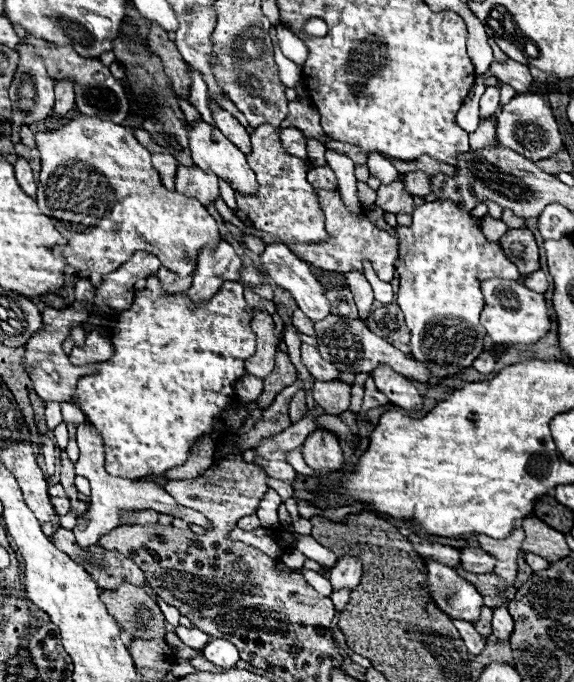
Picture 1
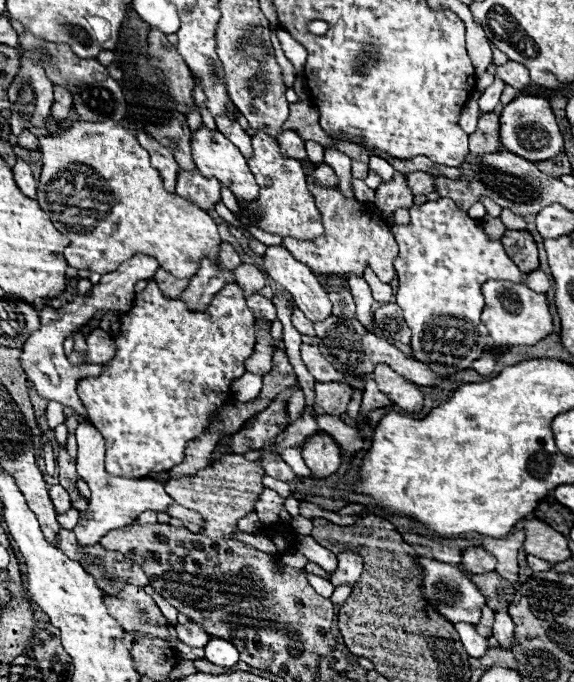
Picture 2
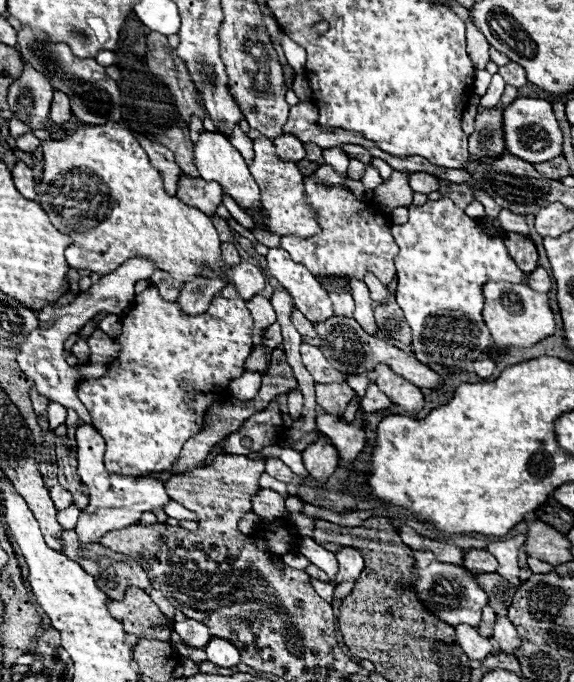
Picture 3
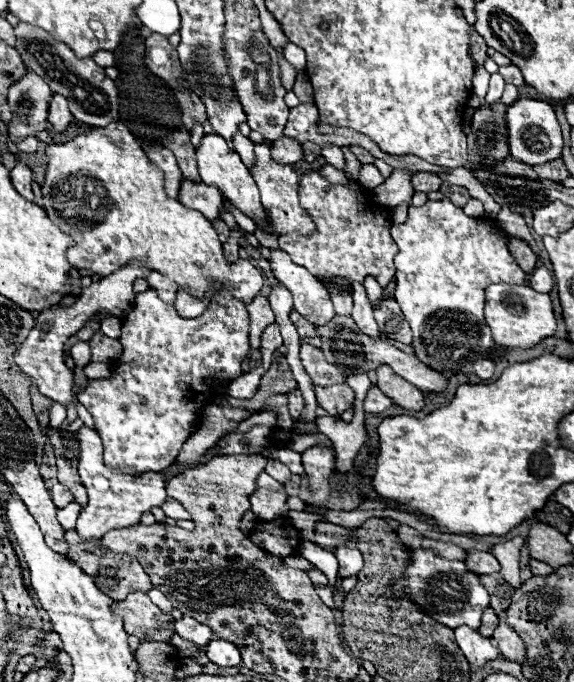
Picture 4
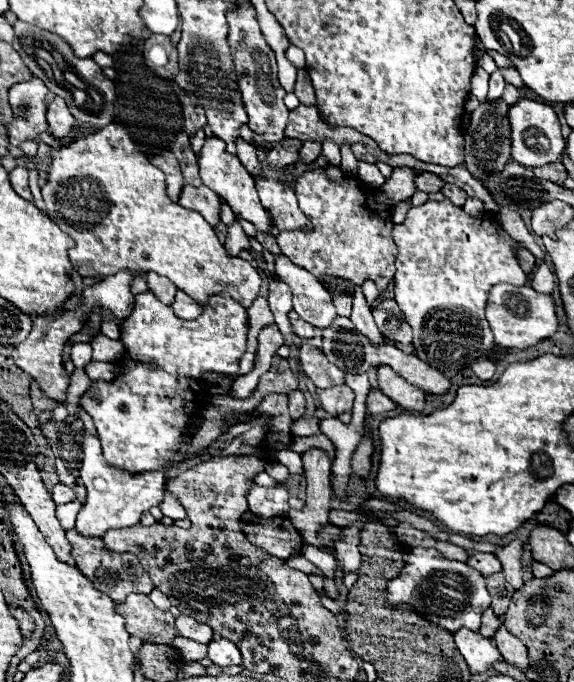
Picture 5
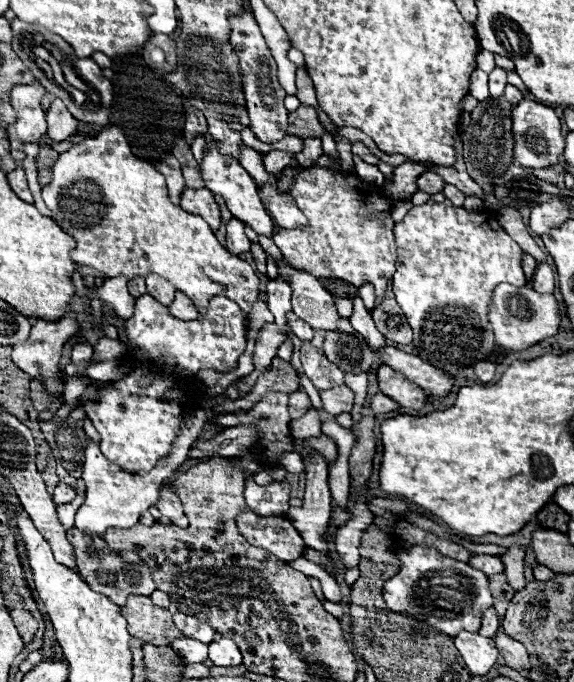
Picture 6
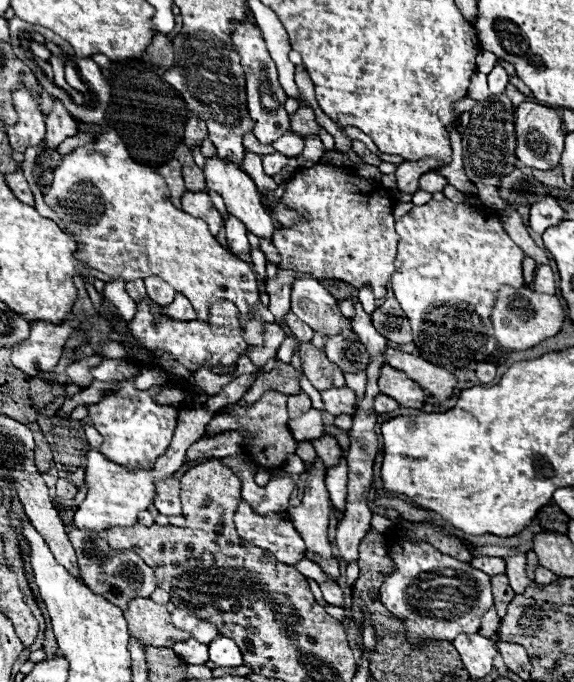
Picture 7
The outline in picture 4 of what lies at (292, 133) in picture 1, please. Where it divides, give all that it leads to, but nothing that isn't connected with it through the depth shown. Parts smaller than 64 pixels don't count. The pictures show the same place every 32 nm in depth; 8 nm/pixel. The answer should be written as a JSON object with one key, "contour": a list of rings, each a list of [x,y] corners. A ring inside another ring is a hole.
{"contour":[[[286,136],[280,138],[280,140],[272,142],[272,148],[274,148],[272,156],[280,164],[294,164],[294,162],[302,160],[302,146],[292,138],[286,138]]]}

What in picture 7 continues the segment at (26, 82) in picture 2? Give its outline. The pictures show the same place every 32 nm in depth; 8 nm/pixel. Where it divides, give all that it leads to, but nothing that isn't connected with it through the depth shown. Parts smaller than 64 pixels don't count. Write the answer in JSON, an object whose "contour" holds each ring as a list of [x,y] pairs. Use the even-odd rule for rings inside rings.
{"contour":[[[16,90],[14,92],[14,108],[18,112],[18,122],[14,126],[8,126],[8,138],[14,152],[24,152],[30,146],[38,146],[44,140],[46,124],[44,116],[38,110],[34,96],[28,90]]]}

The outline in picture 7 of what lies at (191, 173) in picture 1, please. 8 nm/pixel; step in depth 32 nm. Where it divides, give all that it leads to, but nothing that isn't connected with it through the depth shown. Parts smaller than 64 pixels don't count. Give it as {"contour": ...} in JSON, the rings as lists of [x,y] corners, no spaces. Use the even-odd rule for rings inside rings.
{"contour":[[[186,192],[182,196],[182,210],[206,220],[212,236],[218,236],[218,230],[222,228],[222,214],[214,208],[206,192]]]}

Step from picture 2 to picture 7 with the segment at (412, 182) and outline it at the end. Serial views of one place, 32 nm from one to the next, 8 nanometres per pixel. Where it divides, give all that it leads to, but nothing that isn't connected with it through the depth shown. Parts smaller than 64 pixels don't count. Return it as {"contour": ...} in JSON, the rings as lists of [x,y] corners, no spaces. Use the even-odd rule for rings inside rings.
{"contour":[[[436,170],[426,172],[426,174],[420,178],[420,190],[430,192],[430,194],[434,194],[434,192],[442,192],[442,188],[444,188],[446,184],[448,184],[448,180],[446,180],[442,174],[438,174]]]}

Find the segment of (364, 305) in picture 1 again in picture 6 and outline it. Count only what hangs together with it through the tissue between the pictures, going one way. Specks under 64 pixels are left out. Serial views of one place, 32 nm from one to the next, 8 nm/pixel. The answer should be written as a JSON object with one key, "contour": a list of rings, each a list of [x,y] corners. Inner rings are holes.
{"contour":[[[360,296],[354,298],[354,314],[350,316],[350,324],[354,326],[356,334],[362,336],[366,340],[366,344],[370,344],[370,348],[378,350],[378,348],[384,348],[386,346],[386,338],[376,330],[374,322],[372,322],[372,316],[364,308]]]}

